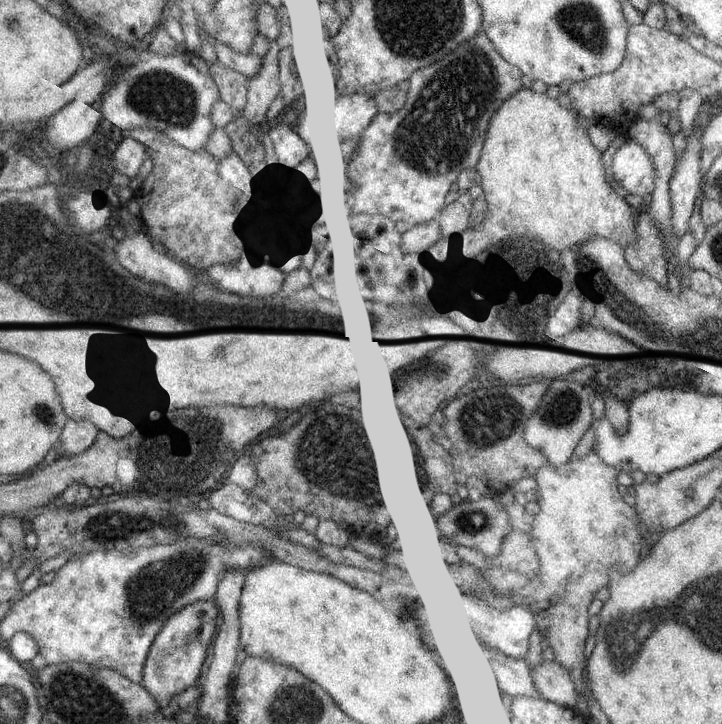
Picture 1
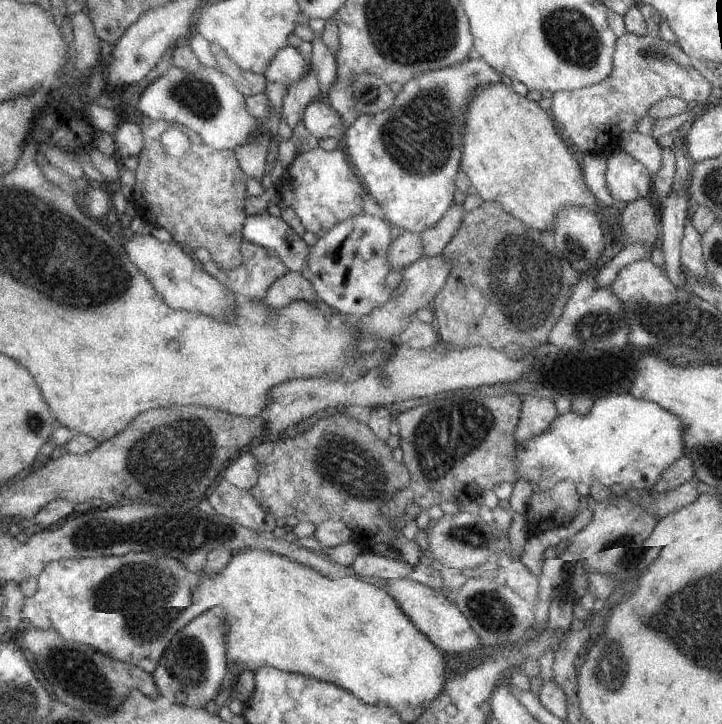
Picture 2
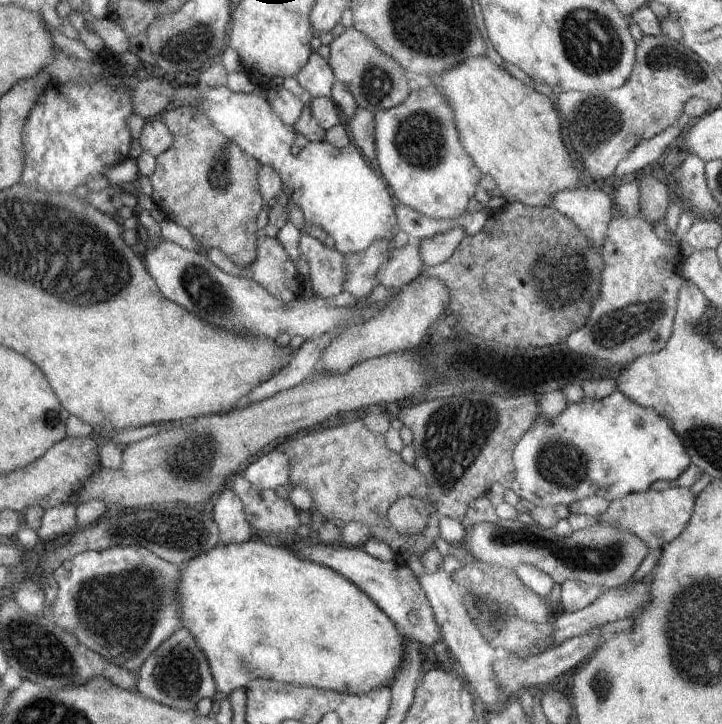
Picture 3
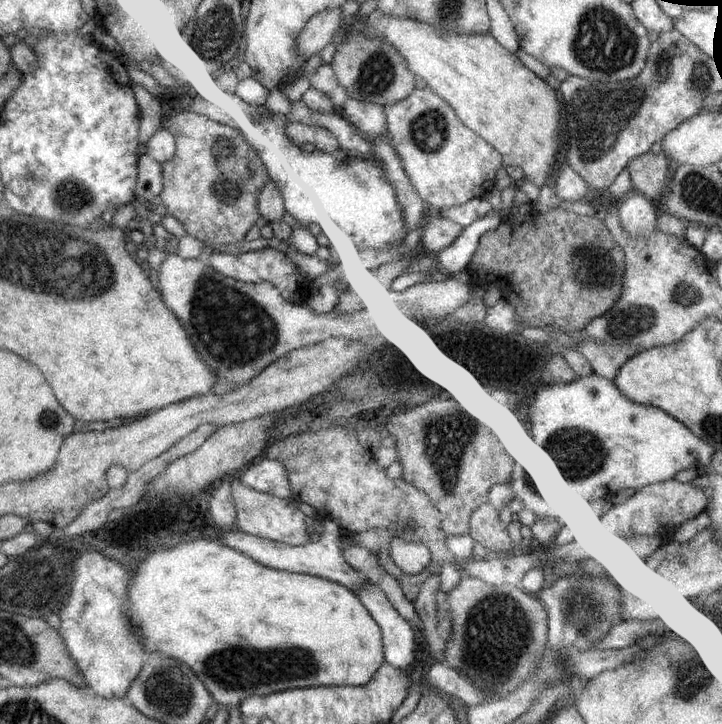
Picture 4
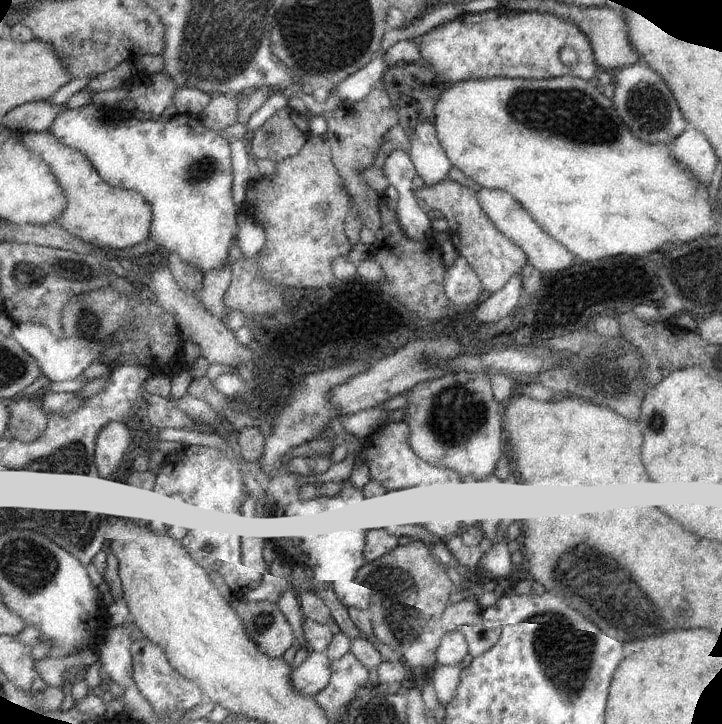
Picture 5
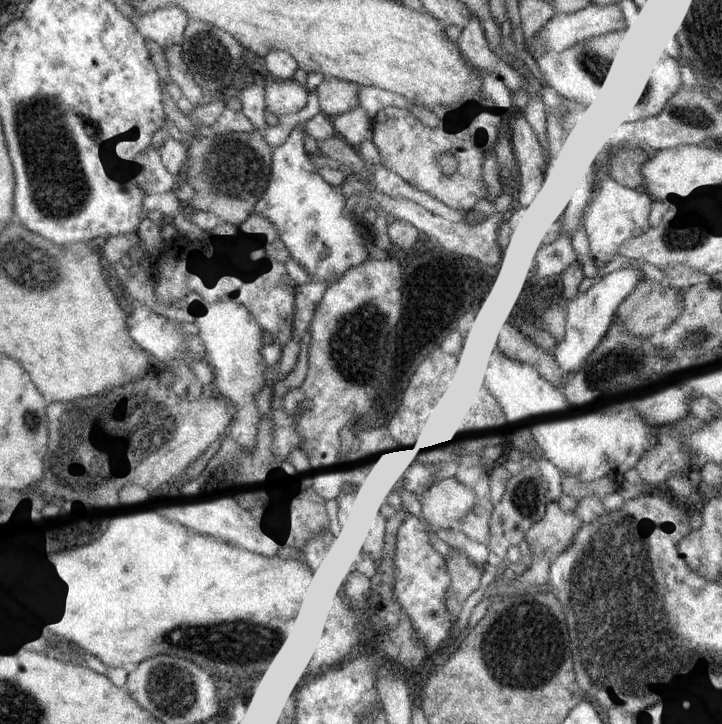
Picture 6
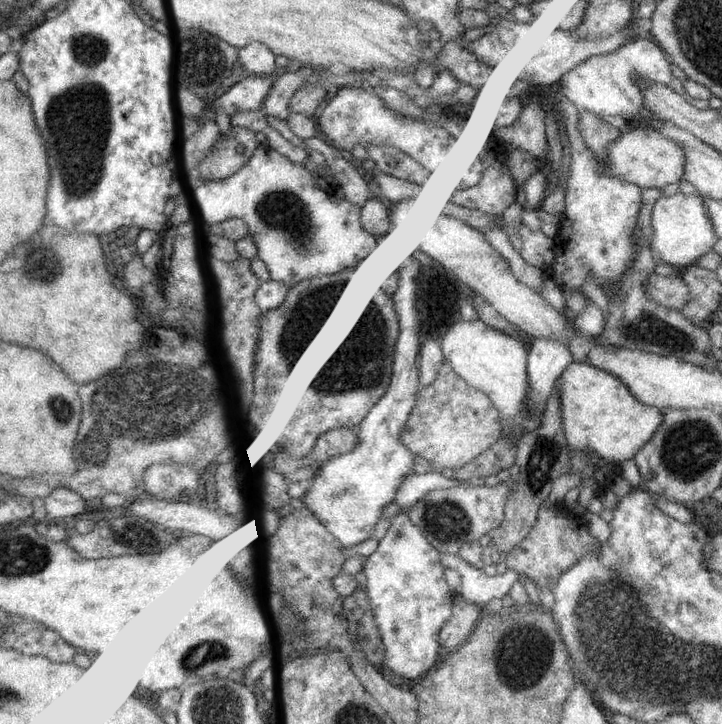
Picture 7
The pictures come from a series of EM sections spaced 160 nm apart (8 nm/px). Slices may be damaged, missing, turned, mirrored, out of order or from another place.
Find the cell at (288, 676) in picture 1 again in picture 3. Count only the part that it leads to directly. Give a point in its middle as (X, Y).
(267, 703)

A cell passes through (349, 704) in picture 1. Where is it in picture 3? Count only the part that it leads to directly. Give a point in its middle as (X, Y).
(258, 612)

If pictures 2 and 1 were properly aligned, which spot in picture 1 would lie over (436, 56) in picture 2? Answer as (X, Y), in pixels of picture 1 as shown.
(451, 52)

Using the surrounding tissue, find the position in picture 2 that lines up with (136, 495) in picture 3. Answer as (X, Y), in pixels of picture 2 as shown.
(124, 496)

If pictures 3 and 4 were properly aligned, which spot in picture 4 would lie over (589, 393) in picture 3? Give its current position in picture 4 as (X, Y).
(598, 385)

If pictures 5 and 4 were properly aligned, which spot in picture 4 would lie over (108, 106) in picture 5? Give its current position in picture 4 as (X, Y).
(692, 479)

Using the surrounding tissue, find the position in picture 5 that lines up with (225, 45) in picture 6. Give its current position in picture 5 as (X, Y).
(361, 712)

